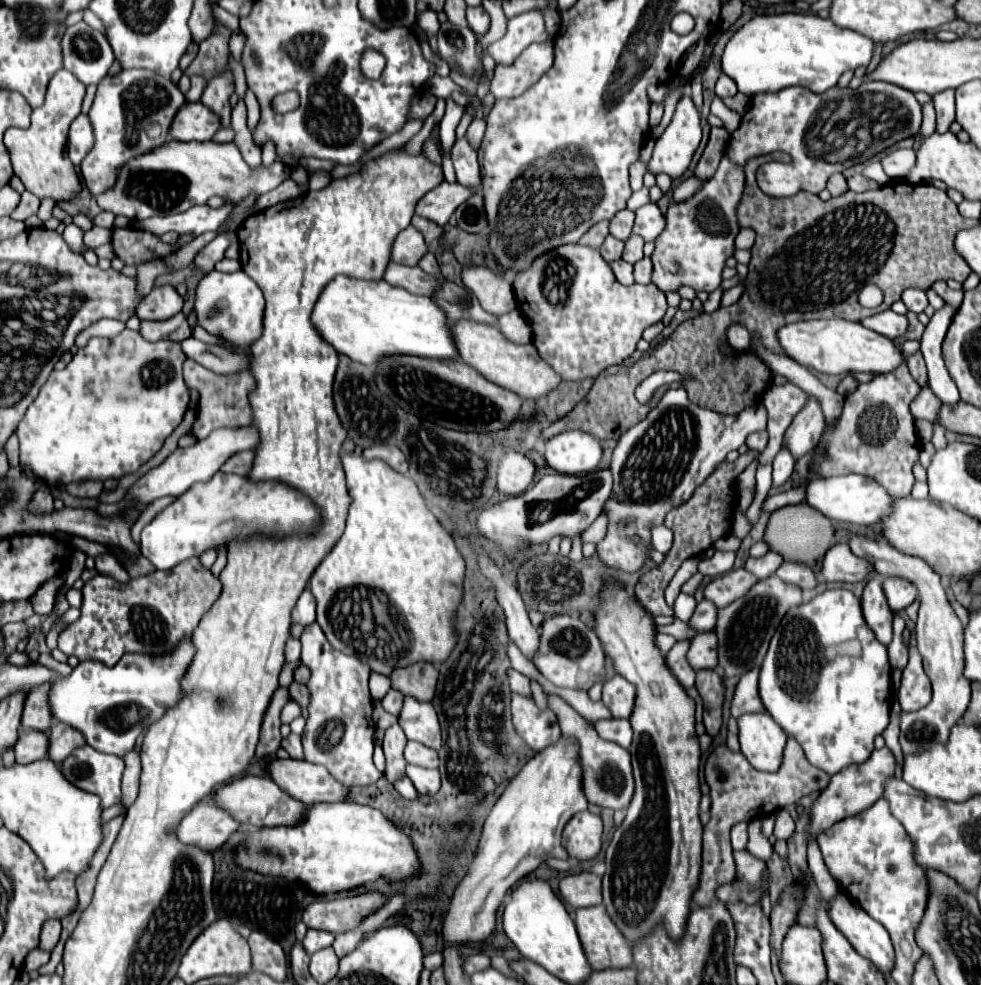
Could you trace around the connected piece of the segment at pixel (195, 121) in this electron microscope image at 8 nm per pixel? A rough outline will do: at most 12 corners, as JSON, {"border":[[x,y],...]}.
{"border":[[186,102],[172,140],[212,140],[220,120],[202,102]]}

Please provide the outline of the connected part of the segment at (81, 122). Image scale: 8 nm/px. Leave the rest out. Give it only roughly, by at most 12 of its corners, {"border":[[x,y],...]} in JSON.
{"border":[[80,114],[68,136],[68,156],[80,166],[94,146],[88,114]]}

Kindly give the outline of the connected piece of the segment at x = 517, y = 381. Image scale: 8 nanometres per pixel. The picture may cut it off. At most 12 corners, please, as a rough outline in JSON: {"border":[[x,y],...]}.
{"border":[[448,322],[458,356],[486,380],[540,398],[560,376],[496,326]]}

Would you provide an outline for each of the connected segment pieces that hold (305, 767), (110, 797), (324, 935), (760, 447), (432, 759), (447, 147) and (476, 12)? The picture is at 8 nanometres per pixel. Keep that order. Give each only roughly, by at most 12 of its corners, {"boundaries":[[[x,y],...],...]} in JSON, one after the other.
{"boundaries":[[[276,758],[266,770],[304,802],[346,800],[324,766]],[[82,746],[60,764],[100,806],[120,804],[124,760]],[[308,930],[302,946],[308,954],[332,946],[334,934]],[[763,430],[748,436],[748,448],[762,452],[768,443]],[[408,742],[404,752],[408,764],[438,768],[438,752]],[[446,100],[439,123],[443,150],[450,155],[464,106]],[[482,6],[468,8],[474,34],[488,32],[490,16]]]}

